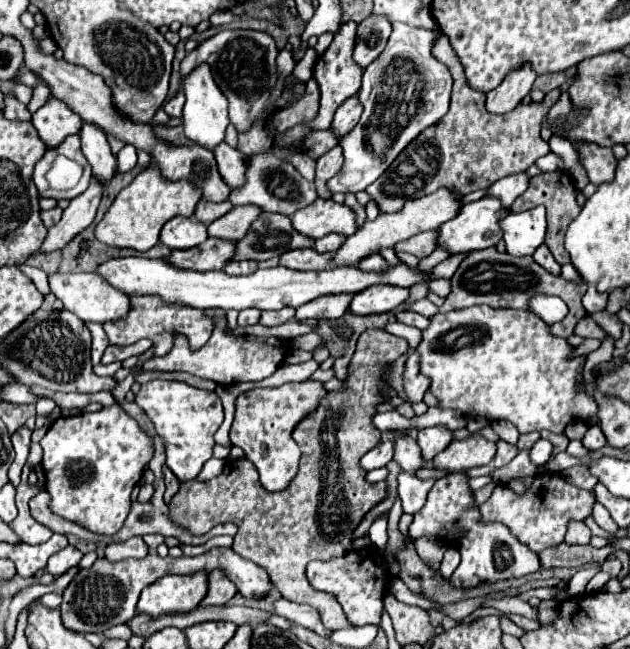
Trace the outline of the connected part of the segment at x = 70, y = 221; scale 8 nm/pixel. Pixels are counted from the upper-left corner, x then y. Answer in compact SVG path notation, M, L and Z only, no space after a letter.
M90 179L88 189L82 195L74 197L70 201L70 205L64 209L62 219L54 227L48 229L48 235L46 235L40 251L62 249L74 235L78 235L82 229L86 229L86 225L90 225L96 215L102 193L104 193L102 181Z

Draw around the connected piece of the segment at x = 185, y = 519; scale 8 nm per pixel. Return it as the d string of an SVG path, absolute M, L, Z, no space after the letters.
M366 329L358 337L346 389L328 393L320 407L298 423L292 433L302 457L298 475L286 489L278 493L266 491L258 483L258 471L248 459L226 461L222 475L216 479L192 479L182 483L168 505L168 517L174 525L194 535L204 535L218 523L236 523L238 533L234 535L234 551L264 567L282 597L294 603L314 605L328 629L352 627L334 596L311 587L305 569L314 559L330 559L352 551L354 527L368 509L386 497L386 483L366 483L358 461L382 439L382 433L372 425L372 415L376 413L374 407L382 403L386 395L382 391L382 381L386 379L380 373L382 365L396 361L406 351L408 343L386 329Z

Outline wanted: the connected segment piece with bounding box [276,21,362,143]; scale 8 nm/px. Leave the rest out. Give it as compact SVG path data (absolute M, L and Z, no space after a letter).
M348 21L348 23L342 23L342 29L338 29L338 33L334 35L330 47L320 55L320 59L316 61L316 67L314 67L314 79L318 81L320 85L320 113L318 117L308 123L308 125L296 125L294 129L282 133L282 135L276 135L276 141L278 143L292 143L296 139L302 139L308 135L308 131L314 131L314 129L328 129L332 125L332 119L334 119L334 113L336 109L352 95L358 93L360 89L360 81L362 81L362 69L354 63L352 59L352 49L354 49L354 41L356 41L356 27L358 23L354 21Z

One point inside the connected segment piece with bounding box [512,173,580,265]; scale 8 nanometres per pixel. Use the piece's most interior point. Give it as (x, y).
(555, 191)

